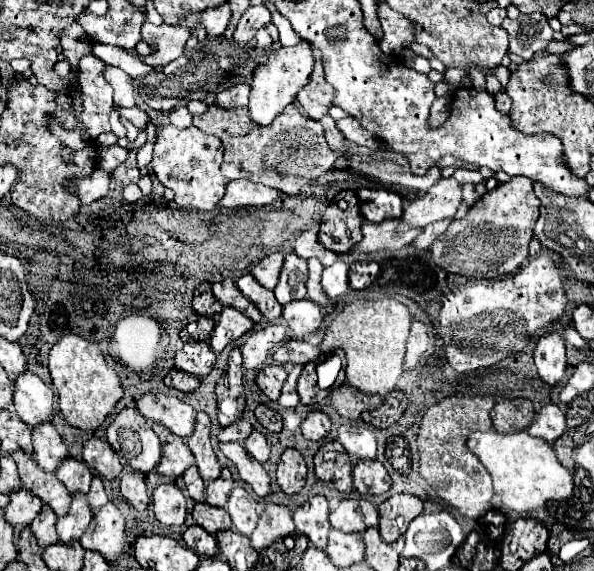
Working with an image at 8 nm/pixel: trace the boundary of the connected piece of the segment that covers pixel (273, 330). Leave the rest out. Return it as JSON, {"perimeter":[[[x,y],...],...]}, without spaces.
{"perimeter":[[[269,325],[265,329],[251,331],[247,337],[247,343],[241,347],[245,369],[249,369],[249,371],[263,369],[265,363],[269,361],[271,353],[275,351],[275,347],[281,341],[285,341],[285,337],[287,337],[287,333],[285,333],[283,325]]]}

